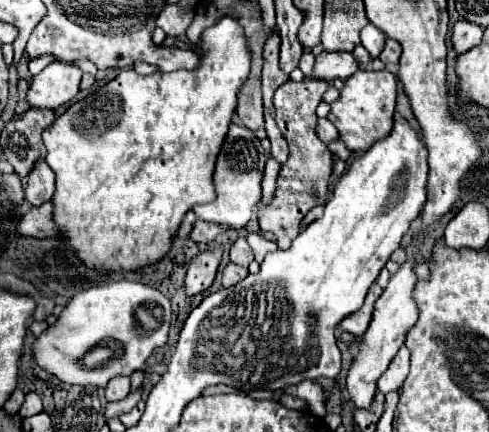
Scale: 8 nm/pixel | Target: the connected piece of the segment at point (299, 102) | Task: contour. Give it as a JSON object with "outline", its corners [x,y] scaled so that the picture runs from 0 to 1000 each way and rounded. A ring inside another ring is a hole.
{"outline":[[[622,183],[613,192],[585,188],[569,211],[562,211],[558,241],[562,250],[564,289],[577,299],[581,322],[589,326],[593,359],[585,382],[577,382],[569,405],[569,433],[560,465],[548,479],[528,479],[528,516],[532,539],[556,535],[564,544],[564,567],[573,576],[589,576],[597,553],[613,539],[622,498],[663,470],[667,442],[671,442],[671,410],[679,400],[679,359],[667,345],[667,336],[646,317],[646,248],[658,234],[658,220],[667,211],[667,188],[646,183]]]}

